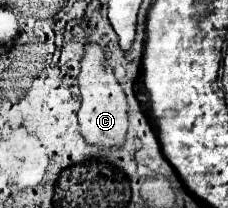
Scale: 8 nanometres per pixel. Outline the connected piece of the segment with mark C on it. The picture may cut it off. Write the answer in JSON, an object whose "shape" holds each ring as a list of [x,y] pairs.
{"shape":[[[97,42],[85,44],[85,52],[81,58],[81,72],[77,76],[79,92],[81,92],[81,108],[79,108],[79,124],[81,134],[91,144],[103,146],[121,146],[127,134],[127,100],[121,84],[113,74],[109,60],[105,58],[103,48]]]}

